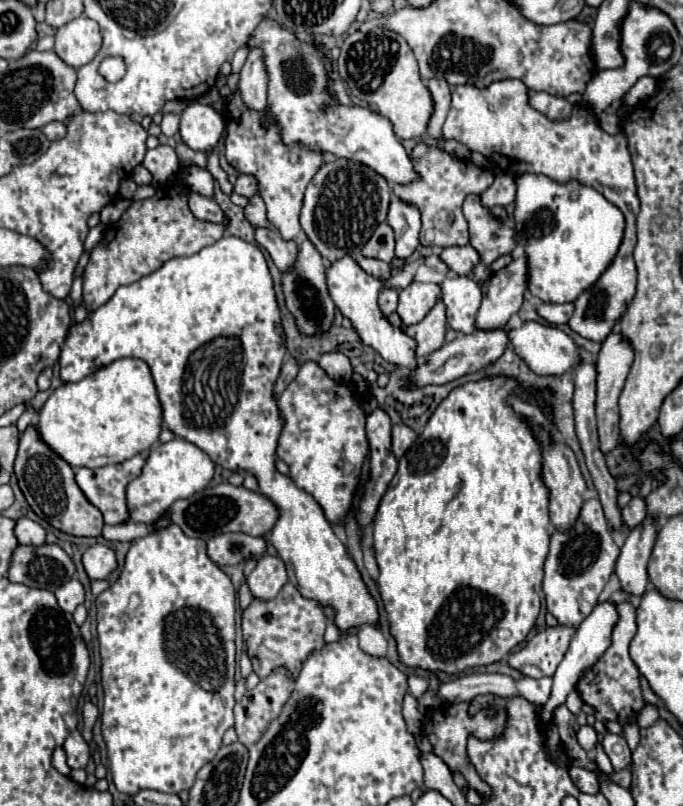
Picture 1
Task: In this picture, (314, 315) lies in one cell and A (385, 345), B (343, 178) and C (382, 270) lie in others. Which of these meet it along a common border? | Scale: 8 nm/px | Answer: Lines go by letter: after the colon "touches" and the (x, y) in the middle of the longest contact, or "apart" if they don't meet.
A: touches (328, 291)
B: touches (317, 250)
C: apart

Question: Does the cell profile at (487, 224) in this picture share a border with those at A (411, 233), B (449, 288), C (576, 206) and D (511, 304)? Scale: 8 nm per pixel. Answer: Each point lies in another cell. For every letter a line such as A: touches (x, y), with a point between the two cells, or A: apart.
A: apart
B: touches (475, 282)
C: touches (515, 233)
D: touches (486, 279)

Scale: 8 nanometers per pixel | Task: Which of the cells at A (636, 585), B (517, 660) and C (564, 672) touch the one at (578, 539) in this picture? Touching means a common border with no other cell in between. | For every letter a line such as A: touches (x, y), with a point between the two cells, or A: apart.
A: touches (616, 559)
B: touches (568, 624)
C: touches (588, 615)

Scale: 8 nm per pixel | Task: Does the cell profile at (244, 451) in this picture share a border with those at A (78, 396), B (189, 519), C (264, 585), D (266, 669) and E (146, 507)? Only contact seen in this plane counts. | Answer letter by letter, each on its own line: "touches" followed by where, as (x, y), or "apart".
A: touches (134, 358)
B: touches (274, 506)
C: touches (284, 566)
D: touches (305, 596)
E: touches (198, 448)

